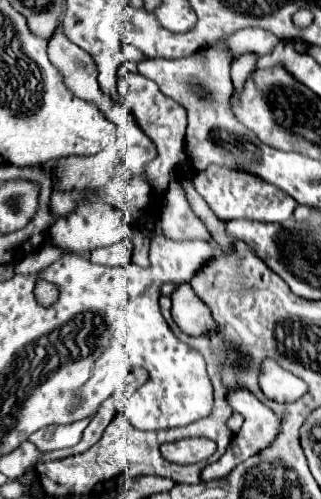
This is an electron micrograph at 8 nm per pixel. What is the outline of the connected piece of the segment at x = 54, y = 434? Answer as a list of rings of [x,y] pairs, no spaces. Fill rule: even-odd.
[[[91,418],[79,420],[69,426],[47,426],[45,430],[37,430],[35,434],[29,436],[29,442],[35,444],[39,452],[49,452],[57,448],[69,448],[75,446],[81,440],[81,432],[89,424]]]

